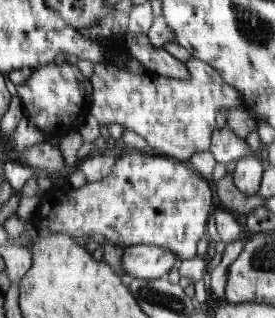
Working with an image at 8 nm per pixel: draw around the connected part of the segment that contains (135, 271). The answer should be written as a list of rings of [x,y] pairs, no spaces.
[[[132,245],[123,251],[120,266],[130,279],[164,277],[178,257],[178,254],[172,254],[172,250],[154,245]]]

